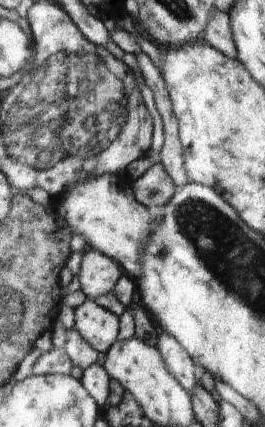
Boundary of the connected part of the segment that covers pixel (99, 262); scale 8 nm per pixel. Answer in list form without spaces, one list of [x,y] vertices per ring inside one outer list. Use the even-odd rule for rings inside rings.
[[[86,248],[83,251],[78,277],[81,290],[88,299],[112,292],[123,273],[120,265],[98,250]]]

